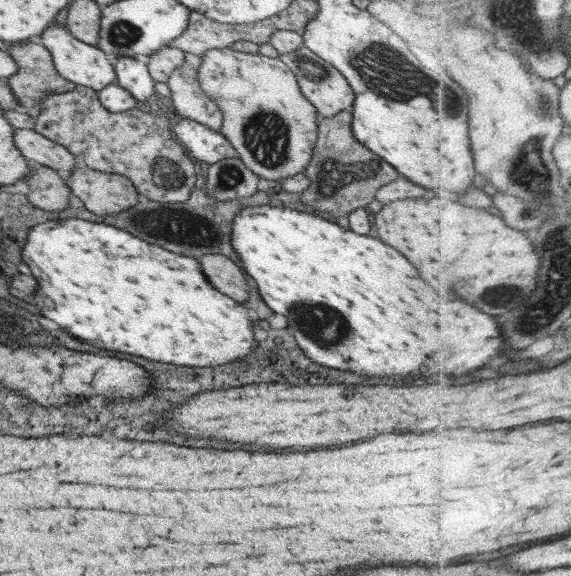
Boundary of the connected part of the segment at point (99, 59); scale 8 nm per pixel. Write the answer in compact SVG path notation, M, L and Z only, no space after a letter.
M65 24L53 25L41 35L41 43L50 51L52 61L61 77L73 82L77 86L85 86L100 92L104 87L116 81L114 66L111 65L107 55L97 46L86 44L77 39Z

